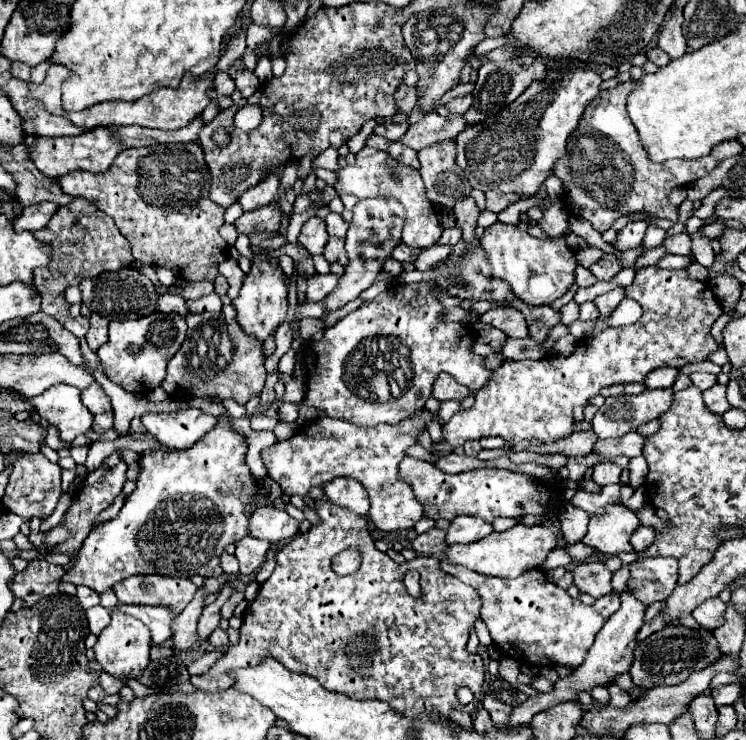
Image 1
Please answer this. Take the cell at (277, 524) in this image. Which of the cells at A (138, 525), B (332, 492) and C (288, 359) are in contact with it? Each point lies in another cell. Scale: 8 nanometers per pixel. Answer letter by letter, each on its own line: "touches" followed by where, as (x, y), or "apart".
A: touches (253, 512)
B: apart
C: apart

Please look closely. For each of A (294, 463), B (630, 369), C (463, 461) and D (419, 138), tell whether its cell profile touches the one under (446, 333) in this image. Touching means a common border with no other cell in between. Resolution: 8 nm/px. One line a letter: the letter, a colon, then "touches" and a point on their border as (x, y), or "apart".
A: touches (370, 426)
B: touches (486, 383)
C: apart
D: apart

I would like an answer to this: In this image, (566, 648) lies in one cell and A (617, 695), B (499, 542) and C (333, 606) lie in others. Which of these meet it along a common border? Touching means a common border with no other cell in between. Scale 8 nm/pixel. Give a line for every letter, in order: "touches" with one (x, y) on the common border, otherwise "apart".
A: apart
B: touches (487, 575)
C: touches (464, 583)

